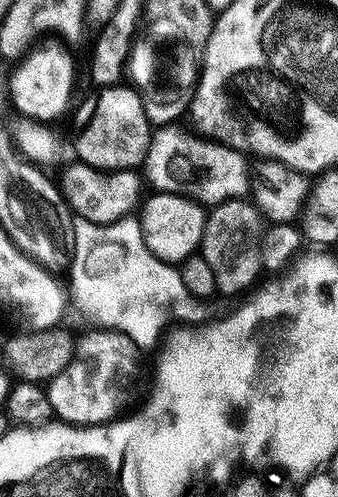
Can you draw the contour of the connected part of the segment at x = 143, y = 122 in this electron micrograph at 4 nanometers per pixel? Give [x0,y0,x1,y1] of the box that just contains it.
[75,86,151,172]

